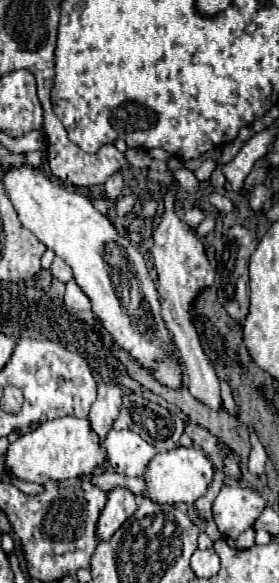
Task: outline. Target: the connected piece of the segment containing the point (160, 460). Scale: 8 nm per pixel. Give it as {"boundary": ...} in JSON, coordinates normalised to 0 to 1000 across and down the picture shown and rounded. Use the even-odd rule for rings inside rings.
{"boundary":[[[638,767],[616,774],[573,774],[523,798],[516,852],[530,852],[552,863],[573,863],[573,866],[638,866],[638,863],[688,866],[710,852],[724,852],[738,846],[738,839],[760,825],[760,811],[767,811],[760,791],[738,784],[738,777],[724,770]]]}

